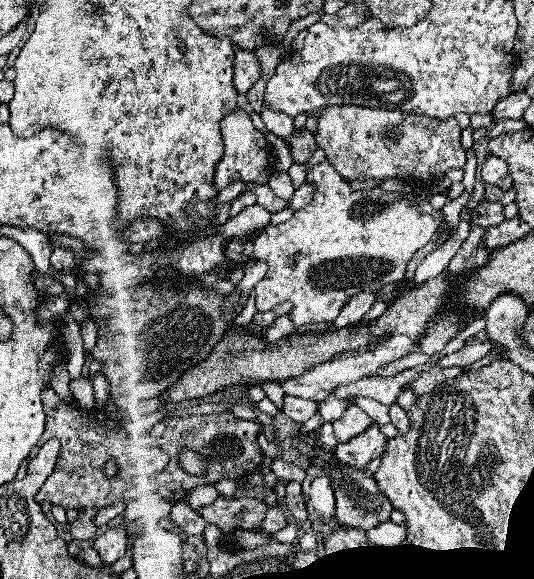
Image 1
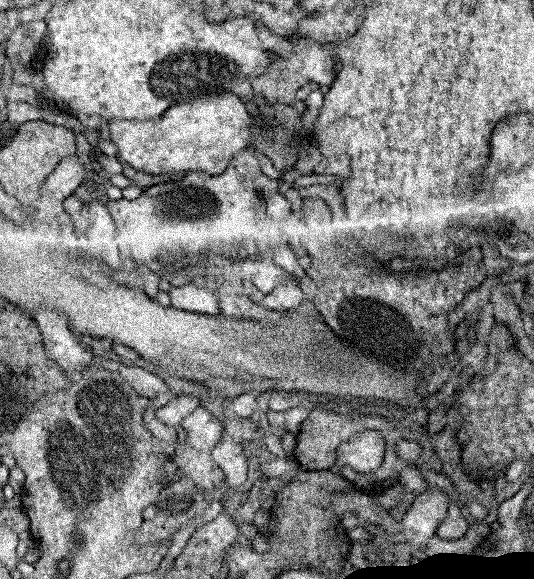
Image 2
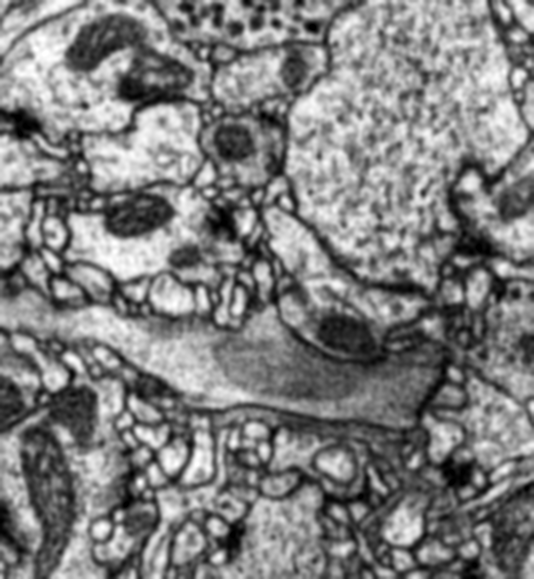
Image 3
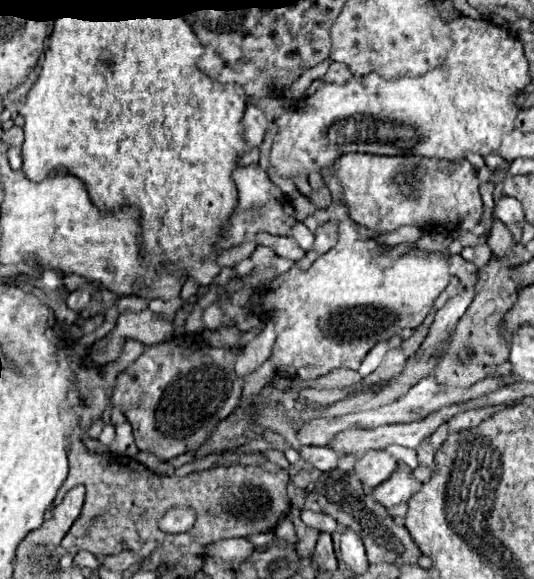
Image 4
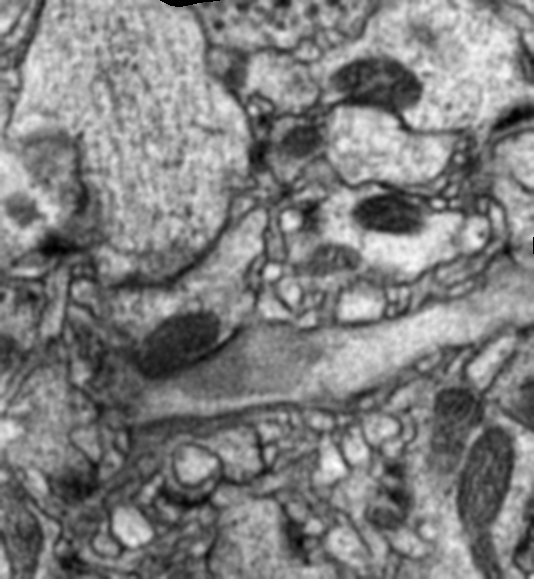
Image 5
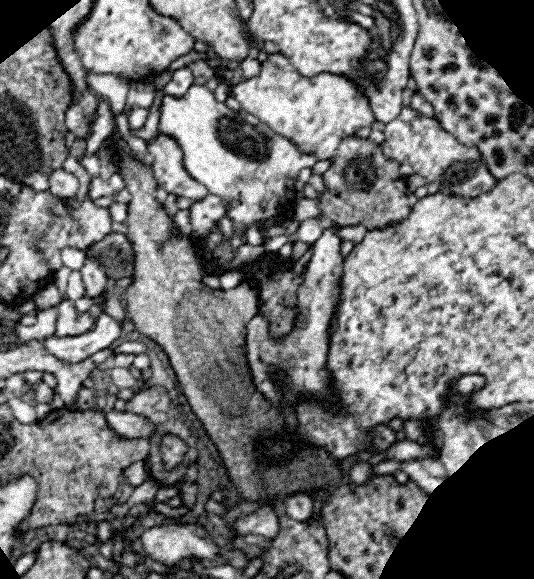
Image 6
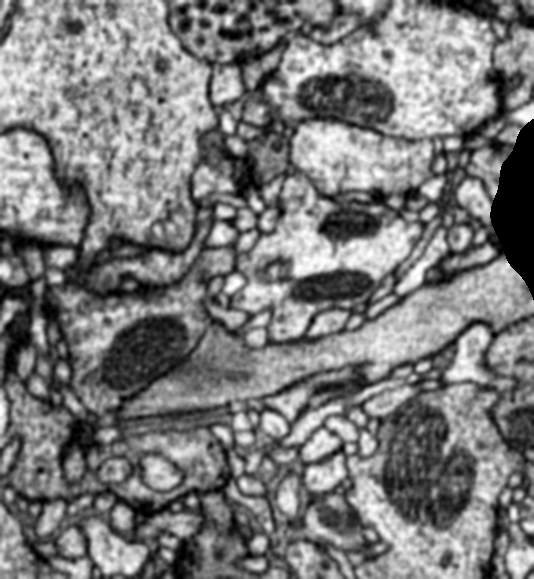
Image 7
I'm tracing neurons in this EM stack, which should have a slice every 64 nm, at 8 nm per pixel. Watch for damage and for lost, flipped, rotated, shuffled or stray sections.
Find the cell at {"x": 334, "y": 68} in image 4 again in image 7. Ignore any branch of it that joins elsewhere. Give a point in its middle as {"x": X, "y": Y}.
{"x": 344, "y": 24}

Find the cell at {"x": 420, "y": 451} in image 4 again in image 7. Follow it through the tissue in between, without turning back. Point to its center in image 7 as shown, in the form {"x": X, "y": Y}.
{"x": 367, "y": 443}

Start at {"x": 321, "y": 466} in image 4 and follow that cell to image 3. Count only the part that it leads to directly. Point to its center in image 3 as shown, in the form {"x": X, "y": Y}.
{"x": 194, "y": 421}

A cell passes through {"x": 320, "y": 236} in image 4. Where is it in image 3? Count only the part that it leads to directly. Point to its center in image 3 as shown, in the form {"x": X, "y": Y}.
{"x": 242, "y": 222}

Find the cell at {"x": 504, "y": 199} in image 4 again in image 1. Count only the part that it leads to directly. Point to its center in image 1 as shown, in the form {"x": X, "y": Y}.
{"x": 495, "y": 173}

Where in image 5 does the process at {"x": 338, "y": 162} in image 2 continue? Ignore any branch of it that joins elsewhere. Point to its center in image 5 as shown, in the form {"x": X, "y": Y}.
{"x": 241, "y": 185}

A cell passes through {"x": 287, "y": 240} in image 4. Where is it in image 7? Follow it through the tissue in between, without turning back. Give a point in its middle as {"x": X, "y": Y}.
{"x": 246, "y": 219}

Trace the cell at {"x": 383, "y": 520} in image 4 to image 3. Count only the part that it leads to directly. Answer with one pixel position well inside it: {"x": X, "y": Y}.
{"x": 141, "y": 519}

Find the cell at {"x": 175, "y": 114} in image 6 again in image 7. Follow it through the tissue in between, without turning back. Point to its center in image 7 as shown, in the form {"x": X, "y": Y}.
{"x": 336, "y": 254}

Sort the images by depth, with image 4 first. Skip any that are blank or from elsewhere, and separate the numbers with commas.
4, 1, 7, 2, 5, 3, 6

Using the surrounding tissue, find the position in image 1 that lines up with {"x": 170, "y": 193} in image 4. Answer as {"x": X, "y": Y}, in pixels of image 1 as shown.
{"x": 155, "y": 138}

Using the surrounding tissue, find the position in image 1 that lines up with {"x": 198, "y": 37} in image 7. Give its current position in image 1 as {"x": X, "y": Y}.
{"x": 221, "y": 24}

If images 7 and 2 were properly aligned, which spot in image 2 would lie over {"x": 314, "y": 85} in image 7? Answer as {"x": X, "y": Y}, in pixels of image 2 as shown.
{"x": 228, "y": 64}

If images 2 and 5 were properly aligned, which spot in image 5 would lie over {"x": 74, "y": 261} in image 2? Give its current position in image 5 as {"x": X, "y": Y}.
{"x": 480, "y": 273}

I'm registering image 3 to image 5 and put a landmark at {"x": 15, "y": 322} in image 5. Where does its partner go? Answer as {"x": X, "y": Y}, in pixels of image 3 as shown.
{"x": 518, "y": 322}

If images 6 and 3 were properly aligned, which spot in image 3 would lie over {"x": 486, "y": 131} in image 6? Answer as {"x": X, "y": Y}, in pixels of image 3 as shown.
{"x": 277, "y": 19}

